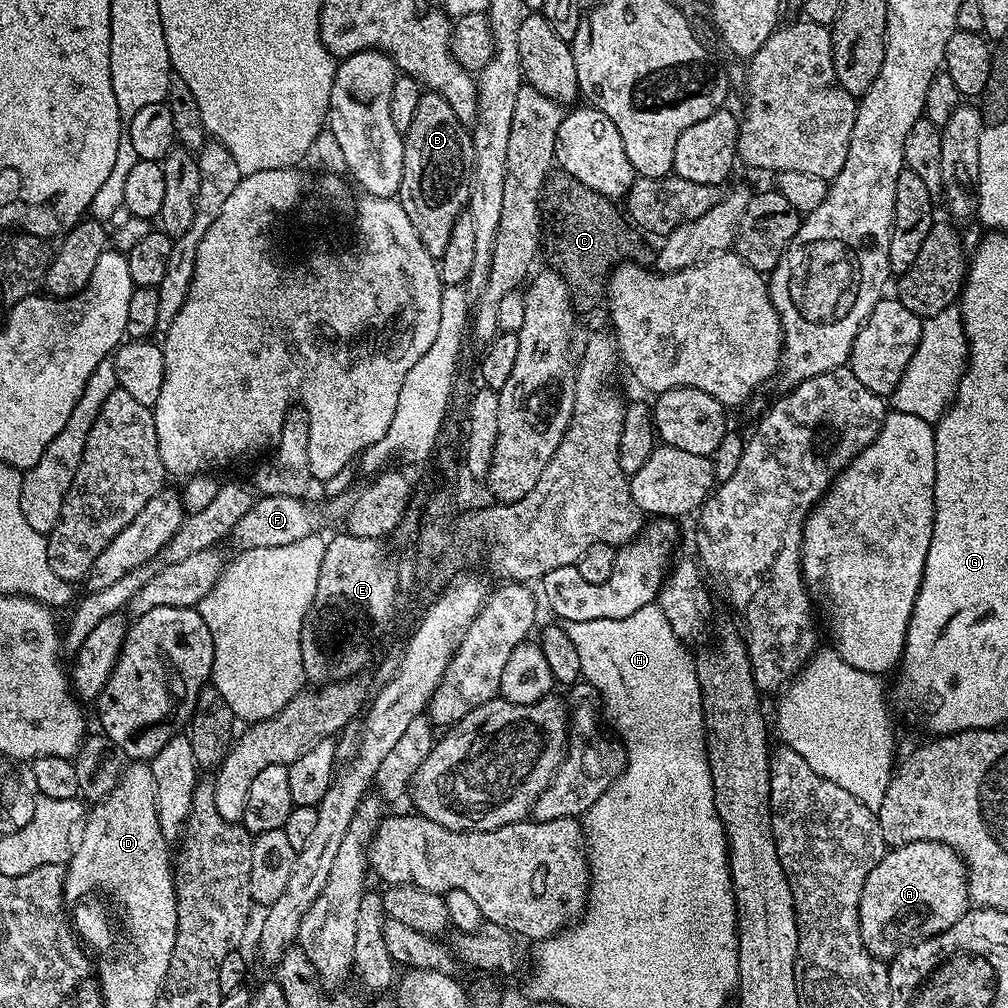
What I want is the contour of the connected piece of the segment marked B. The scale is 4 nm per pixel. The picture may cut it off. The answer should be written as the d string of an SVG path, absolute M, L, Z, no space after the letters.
M425 91L418 110L414 110L414 122L410 122L410 130L403 137L404 165L398 199L410 218L410 226L414 226L419 241L426 246L426 254L438 258L446 251L450 230L454 230L457 217L467 209L474 187L476 155L472 134L458 122L458 114L450 110L450 102L444 96Z

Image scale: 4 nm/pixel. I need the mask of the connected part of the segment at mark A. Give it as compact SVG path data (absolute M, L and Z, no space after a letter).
M912 842L885 851L882 862L870 872L860 899L860 933L868 951L880 958L885 955L883 952L892 954L915 941L928 940L950 930L969 910L968 870L959 852L949 844Z

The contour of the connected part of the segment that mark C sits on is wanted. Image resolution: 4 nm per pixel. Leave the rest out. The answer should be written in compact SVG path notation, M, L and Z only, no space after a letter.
M563 170L549 172L548 181L544 184L544 192L540 195L543 259L545 256L548 259L547 267L557 272L568 284L573 309L580 314L590 311L599 300L601 303L605 299L608 276L614 265L631 257L628 255L636 248L635 242L632 241L633 229L626 223L621 209L619 212L612 204L615 203L609 197L590 190L590 186L586 186L586 182L578 182L578 178L574 178L574 174Z

